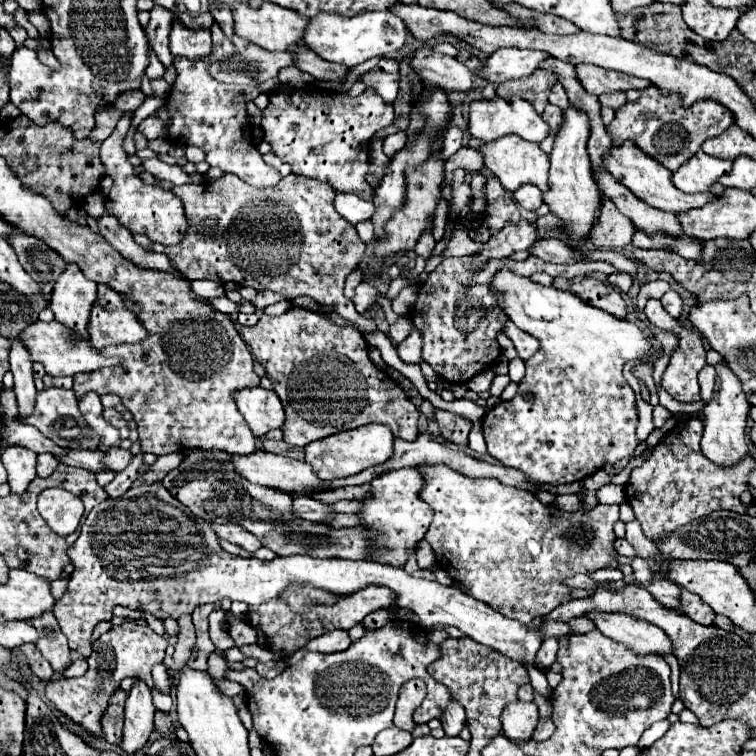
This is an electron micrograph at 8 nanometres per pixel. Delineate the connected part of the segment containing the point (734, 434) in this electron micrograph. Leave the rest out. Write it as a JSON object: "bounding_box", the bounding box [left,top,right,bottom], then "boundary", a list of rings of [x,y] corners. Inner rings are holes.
{"bounding_box":[700,361,750,465],"boundary":[[[720,361],[716,365],[716,387],[714,395],[704,407],[700,409],[700,419],[704,423],[704,437],[702,437],[702,453],[720,465],[734,465],[738,463],[746,453],[746,419],[748,419],[750,403],[744,397],[744,389],[740,389],[738,377],[732,373],[732,369],[726,367],[726,361]]]}

